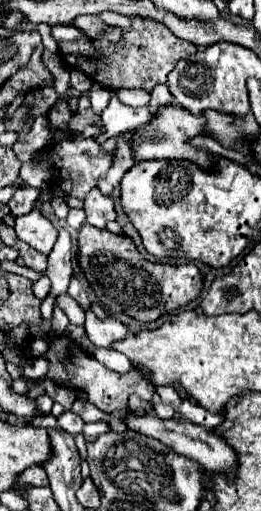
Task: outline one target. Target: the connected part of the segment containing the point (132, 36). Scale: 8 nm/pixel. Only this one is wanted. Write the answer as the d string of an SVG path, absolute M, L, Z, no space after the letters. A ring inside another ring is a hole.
M136 18L132 20L132 30L120 30L120 28L114 28L114 30L106 30L106 34L102 38L88 38L88 36L82 36L80 40L76 42L58 42L60 46L60 56L64 58L64 62L70 66L70 68L78 68L82 70L84 74L88 74L94 82L102 84L104 88L136 88L136 90L144 90L144 92L152 92L152 88L156 84L166 84L166 76L174 70L174 66L178 64L178 60L182 58L188 58L196 52L196 46L174 36L170 32L170 28L166 28L162 22L154 22L154 20L142 20L142 18Z

